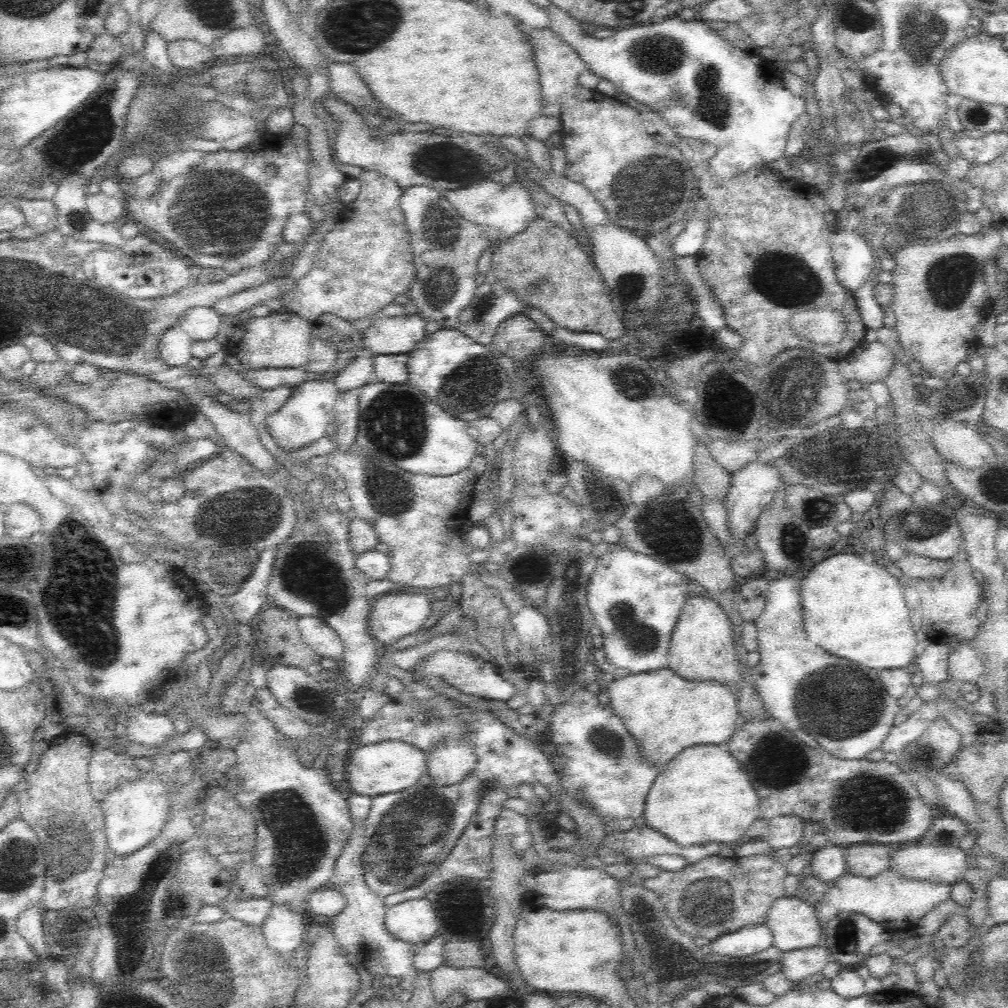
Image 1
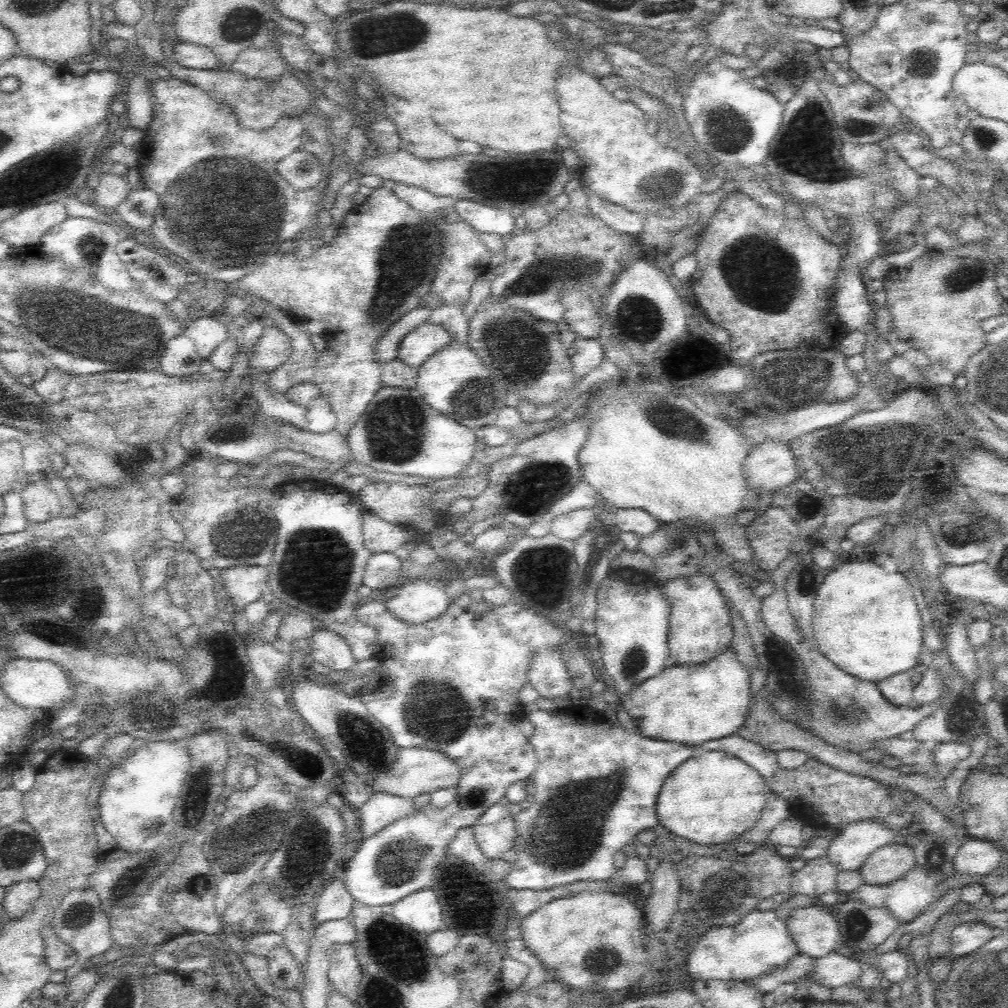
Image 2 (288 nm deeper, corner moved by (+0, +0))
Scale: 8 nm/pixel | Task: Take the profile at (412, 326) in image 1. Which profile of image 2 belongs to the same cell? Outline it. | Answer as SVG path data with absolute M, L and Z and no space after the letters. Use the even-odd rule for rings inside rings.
M426 322L426 324L420 324L418 328L414 328L410 334L406 334L406 338L400 342L398 358L404 360L408 366L420 370L420 366L430 356L434 356L436 352L440 352L442 348L446 348L452 342L454 342L454 338L444 326Z

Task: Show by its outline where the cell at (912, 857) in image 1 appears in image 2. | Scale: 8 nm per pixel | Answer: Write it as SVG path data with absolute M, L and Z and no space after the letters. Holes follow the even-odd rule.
M968 840L960 846L954 858L954 870L958 876L964 874L976 874L976 876L990 876L1000 868L1002 852L992 842L984 840Z

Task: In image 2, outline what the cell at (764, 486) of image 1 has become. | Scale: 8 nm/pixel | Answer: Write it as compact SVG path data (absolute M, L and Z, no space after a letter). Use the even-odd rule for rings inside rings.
M764 440L750 450L744 460L744 474L752 492L780 492L796 482L800 476L796 458L790 450L790 444Z

